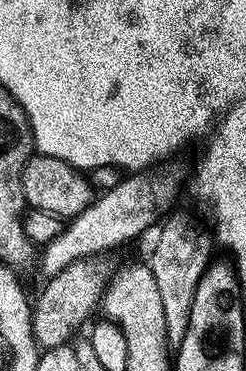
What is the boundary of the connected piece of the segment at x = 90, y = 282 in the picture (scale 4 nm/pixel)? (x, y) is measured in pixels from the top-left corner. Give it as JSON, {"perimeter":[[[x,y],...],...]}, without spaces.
{"perimeter":[[[103,258],[79,259],[50,277],[45,283],[47,285],[40,290],[39,297],[33,300],[31,335],[36,345],[43,350],[60,347],[69,332],[83,323],[86,325],[92,319],[91,311],[94,308],[96,311],[103,299],[108,279],[109,267]]]}

